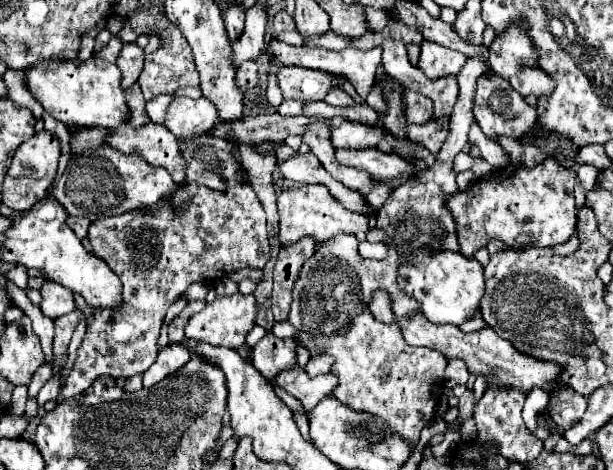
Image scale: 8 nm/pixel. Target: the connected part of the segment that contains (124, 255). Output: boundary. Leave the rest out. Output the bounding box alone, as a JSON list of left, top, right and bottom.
[56,183,270,403]

